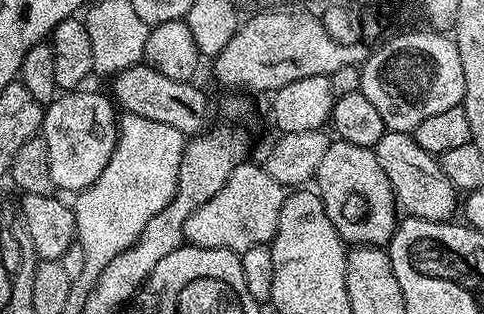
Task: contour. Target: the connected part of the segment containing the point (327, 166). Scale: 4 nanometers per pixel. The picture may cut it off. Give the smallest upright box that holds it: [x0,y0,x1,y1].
[314,140,398,247]

